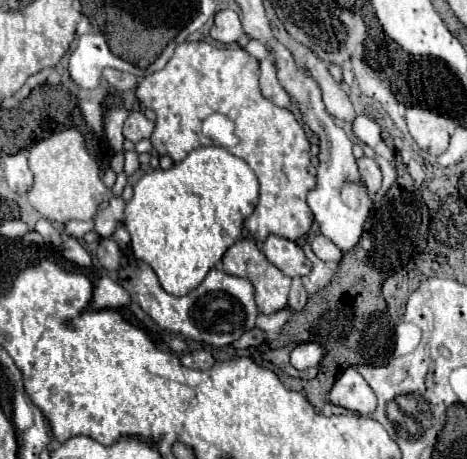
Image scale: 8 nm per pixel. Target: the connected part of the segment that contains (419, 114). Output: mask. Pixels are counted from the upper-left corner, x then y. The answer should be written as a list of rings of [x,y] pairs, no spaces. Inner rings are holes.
[[[406,106],[405,116],[408,130],[422,150],[434,156],[446,152],[448,140],[450,140],[448,118],[424,108],[409,108],[408,106]]]

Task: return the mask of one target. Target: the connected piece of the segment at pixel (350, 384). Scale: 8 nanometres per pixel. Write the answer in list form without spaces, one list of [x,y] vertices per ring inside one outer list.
[[[346,368],[342,372],[342,376],[334,382],[328,398],[332,404],[358,414],[372,414],[376,410],[376,394],[356,372],[356,368]]]

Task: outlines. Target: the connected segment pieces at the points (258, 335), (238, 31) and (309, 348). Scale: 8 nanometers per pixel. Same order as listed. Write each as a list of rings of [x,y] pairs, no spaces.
[[[254,328],[254,330],[248,330],[244,332],[232,346],[234,348],[252,348],[252,346],[260,346],[264,342],[264,332]]]
[[[220,10],[216,14],[216,20],[214,20],[214,28],[210,30],[210,36],[218,42],[224,42],[224,44],[232,44],[232,42],[238,42],[238,38],[242,36],[242,24],[240,24],[240,18],[234,10]]]
[[[300,344],[290,356],[290,362],[298,370],[306,370],[316,366],[324,356],[324,348],[320,344]]]

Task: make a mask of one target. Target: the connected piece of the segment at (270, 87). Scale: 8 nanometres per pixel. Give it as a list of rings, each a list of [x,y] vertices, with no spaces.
[[[268,58],[260,62],[260,88],[266,98],[270,98],[278,106],[290,106],[290,96],[282,88],[276,76],[276,64]]]

